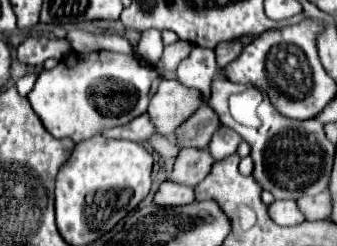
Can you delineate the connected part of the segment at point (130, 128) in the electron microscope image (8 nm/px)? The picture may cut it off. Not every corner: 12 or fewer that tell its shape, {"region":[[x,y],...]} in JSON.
{"region":[[147,113],[103,131],[109,139],[143,143],[155,127]]}

